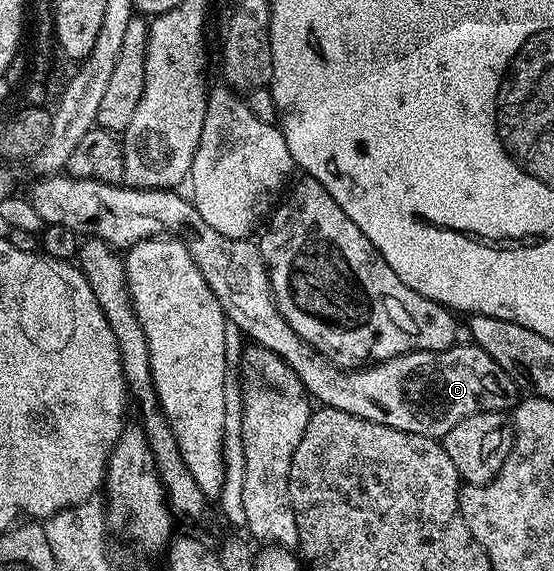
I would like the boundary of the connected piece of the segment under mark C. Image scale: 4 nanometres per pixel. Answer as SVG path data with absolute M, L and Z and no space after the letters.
M40 175L35 178L32 190L26 193L28 202L38 211L41 222L45 226L57 225L70 227L78 235L88 239L105 241L117 251L127 251L133 245L148 237L163 237L165 235L176 238L190 251L198 271L202 271L202 279L214 291L218 303L222 307L225 318L232 321L245 333L249 342L255 343L274 351L296 373L296 377L304 384L304 391L313 402L321 406L346 411L355 417L361 417L374 423L382 423L382 427L394 427L398 431L406 431L414 435L426 435L442 439L450 431L450 427L458 427L462 419L470 415L478 415L486 411L503 413L511 410L517 404L516 385L513 374L508 373L482 347L471 343L457 343L443 353L434 351L414 351L391 357L385 361L378 361L358 369L342 369L329 361L322 353L318 353L310 343L306 343L286 323L286 319L278 311L276 300L272 294L272 284L266 263L260 254L259 244L252 239L230 239L214 231L202 215L198 215L195 205L187 196L184 197L176 189L133 189L131 185L111 185L105 181L82 179L67 175Z

